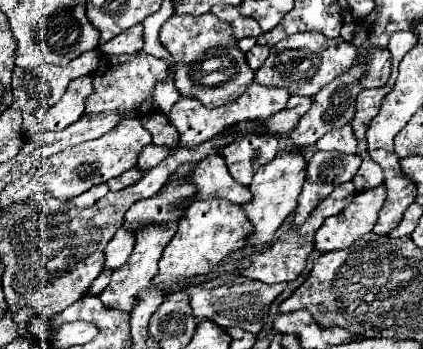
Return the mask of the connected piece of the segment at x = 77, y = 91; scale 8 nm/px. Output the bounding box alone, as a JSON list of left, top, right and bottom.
[34,75,94,131]

